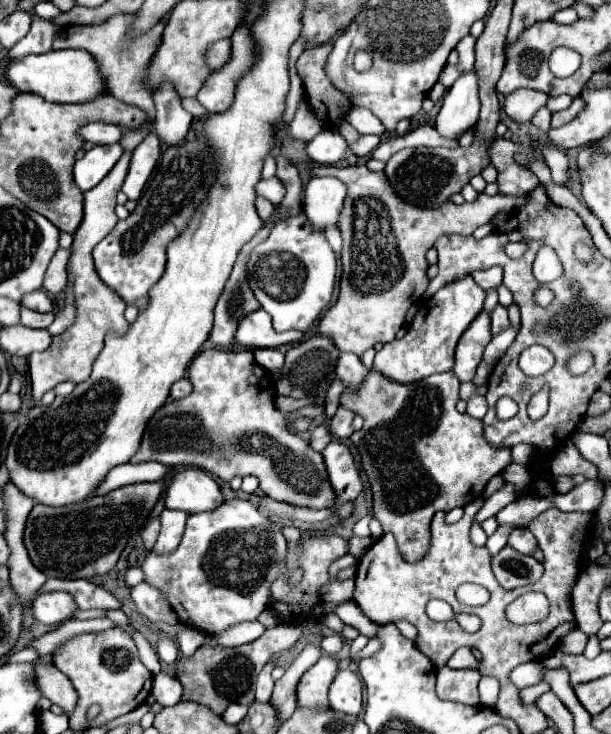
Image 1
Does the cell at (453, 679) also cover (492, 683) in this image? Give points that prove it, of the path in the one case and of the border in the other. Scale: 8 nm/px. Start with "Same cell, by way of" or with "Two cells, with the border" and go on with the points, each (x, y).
Two cells, with the border (481, 675), (481, 680), (479, 681), (478, 686), (481, 705)

